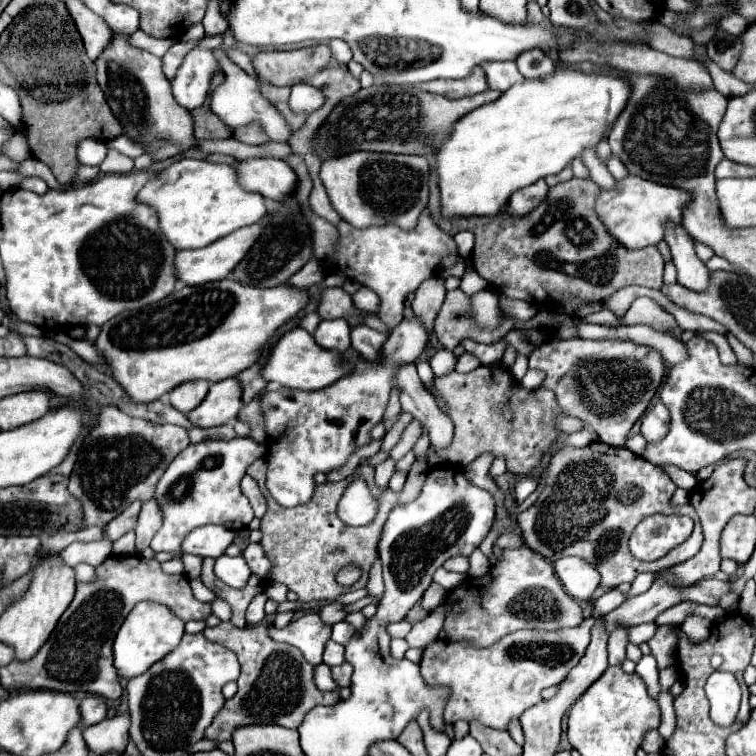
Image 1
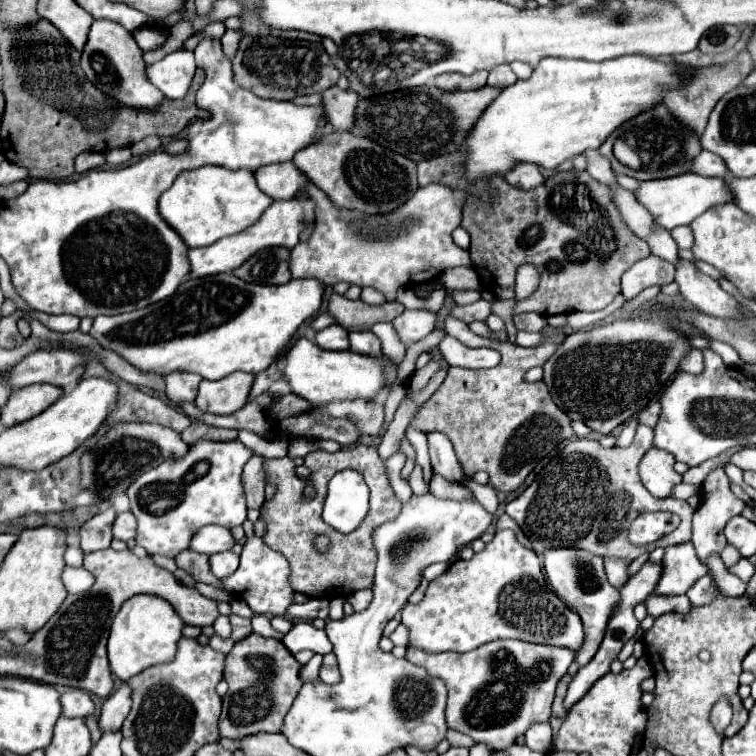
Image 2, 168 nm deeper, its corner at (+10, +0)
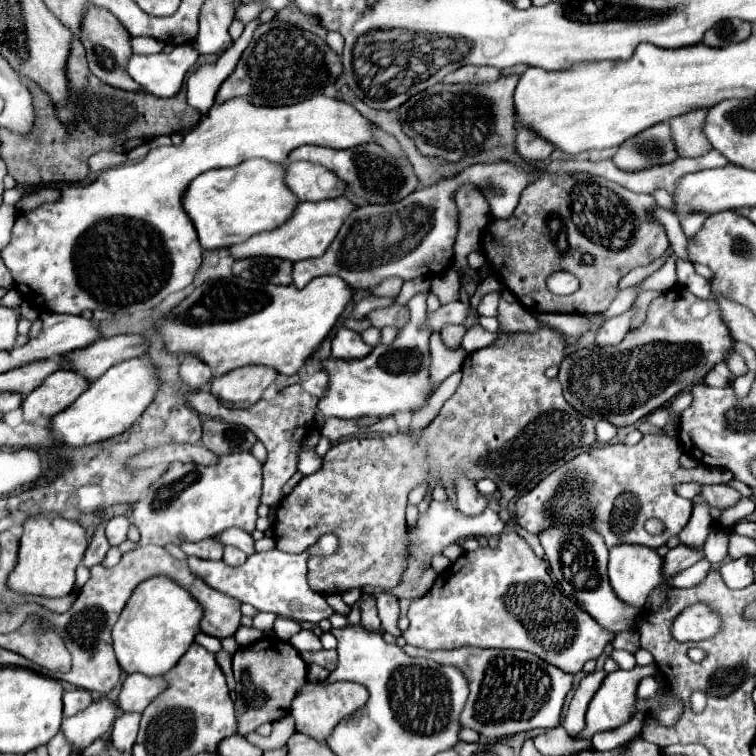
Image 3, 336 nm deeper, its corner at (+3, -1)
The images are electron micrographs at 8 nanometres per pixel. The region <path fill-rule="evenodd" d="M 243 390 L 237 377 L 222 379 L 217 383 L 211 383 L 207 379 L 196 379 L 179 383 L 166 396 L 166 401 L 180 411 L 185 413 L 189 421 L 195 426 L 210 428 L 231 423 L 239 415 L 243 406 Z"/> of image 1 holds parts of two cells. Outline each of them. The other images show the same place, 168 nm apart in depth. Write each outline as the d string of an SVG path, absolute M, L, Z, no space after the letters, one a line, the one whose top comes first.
M237 377L212 383L205 399L186 414L195 426L210 428L231 423L243 406L243 390Z
M196 379L179 383L166 396L166 401L180 411L180 413L190 413L202 403L212 386L207 379Z

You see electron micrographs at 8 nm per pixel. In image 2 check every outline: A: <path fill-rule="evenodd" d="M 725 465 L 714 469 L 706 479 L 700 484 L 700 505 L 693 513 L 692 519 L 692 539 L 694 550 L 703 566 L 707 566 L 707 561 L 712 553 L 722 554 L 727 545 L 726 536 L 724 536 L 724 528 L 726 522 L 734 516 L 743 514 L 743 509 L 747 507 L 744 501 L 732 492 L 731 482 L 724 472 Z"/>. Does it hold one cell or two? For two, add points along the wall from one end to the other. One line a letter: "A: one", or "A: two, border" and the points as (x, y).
A: one

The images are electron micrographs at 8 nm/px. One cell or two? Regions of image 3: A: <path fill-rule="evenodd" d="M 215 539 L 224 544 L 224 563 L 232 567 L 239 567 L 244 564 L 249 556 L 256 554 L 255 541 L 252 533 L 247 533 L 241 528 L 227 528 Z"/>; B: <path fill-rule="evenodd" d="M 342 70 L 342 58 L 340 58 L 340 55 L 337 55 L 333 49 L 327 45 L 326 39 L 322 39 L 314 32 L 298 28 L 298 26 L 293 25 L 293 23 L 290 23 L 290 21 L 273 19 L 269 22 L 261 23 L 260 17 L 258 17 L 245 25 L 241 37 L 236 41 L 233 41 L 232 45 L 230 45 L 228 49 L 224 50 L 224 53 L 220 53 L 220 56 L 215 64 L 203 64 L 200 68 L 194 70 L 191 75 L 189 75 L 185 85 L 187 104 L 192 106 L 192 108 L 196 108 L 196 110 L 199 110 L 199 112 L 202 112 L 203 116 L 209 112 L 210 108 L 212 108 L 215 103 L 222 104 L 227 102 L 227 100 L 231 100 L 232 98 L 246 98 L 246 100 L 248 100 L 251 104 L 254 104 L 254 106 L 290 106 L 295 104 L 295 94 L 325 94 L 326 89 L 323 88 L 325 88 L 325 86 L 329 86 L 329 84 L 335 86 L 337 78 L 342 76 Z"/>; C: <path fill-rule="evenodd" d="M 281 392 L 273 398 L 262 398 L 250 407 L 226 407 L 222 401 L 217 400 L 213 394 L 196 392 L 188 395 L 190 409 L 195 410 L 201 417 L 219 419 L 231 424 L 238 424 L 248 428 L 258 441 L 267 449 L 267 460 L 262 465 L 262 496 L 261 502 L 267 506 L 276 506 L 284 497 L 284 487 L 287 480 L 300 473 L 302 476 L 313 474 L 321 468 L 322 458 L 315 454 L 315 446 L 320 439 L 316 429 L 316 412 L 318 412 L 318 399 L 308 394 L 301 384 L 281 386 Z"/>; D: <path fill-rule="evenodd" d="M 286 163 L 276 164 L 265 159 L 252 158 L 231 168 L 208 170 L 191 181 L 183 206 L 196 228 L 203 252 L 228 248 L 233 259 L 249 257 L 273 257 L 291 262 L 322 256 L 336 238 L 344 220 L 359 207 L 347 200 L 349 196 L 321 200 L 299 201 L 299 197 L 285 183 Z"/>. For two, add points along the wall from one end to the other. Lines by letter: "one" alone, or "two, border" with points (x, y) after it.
A: two, border (224, 545), (228, 544), (236, 547), (247, 557)
B: two, border (262, 23), (254, 30), (233, 71), (218, 87), (214, 95), (216, 102)
C: two, border (315, 429), (307, 435), (298, 456), (296, 466), (298, 472)
D: two, border (300, 201), (294, 212), (282, 224), (273, 229), (256, 233), (244, 241), (227, 247)

